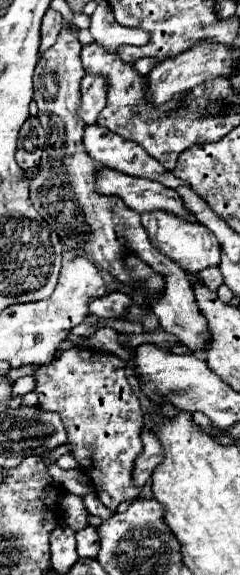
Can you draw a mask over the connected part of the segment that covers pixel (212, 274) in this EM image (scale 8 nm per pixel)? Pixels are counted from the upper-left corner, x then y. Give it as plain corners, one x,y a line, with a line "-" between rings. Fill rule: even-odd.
207,267
203,273
199,273
201,275
201,281
207,285
207,287
211,287
213,291
217,291
219,289
219,285
223,283
223,277
221,277
221,273
219,273
219,269
217,267

